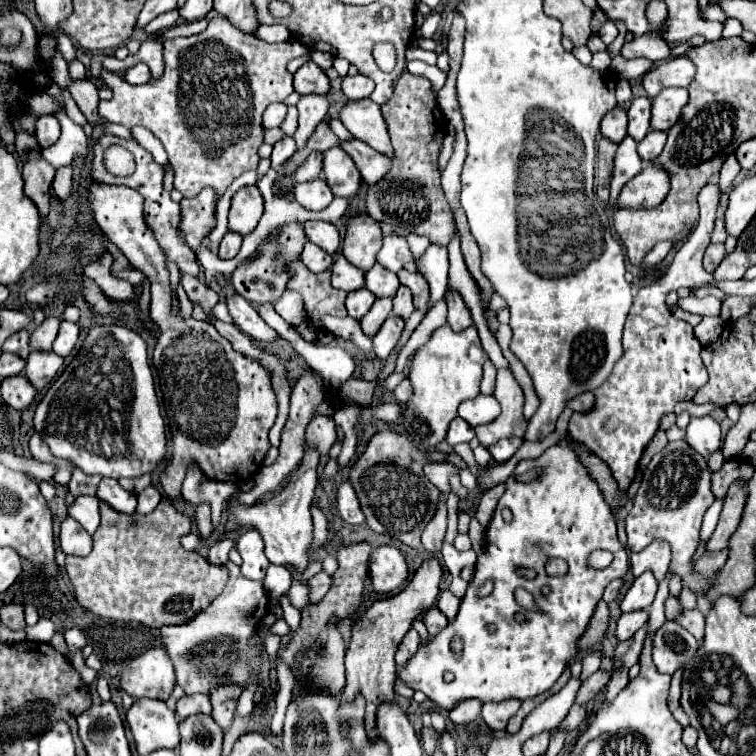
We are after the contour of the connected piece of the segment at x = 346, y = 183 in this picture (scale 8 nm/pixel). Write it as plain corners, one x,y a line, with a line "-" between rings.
331,147
323,153
323,175
329,183
335,197
355,197
361,181
361,173
357,171
353,159
341,149

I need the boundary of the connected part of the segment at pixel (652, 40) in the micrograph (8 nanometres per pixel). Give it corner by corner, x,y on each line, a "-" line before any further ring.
651,31
641,37
635,37
633,41
627,41
621,49
621,55
625,59
645,57
651,61
661,61
661,59
669,57
669,46
655,31

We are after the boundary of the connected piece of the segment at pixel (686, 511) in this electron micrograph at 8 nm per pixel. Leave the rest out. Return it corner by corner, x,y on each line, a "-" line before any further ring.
677,441
659,451
649,467
643,473
643,481
637,497
633,499
633,507
627,515
627,547
631,551
641,551
655,539
665,539
671,545
672,560
669,569
683,577
683,583
703,595
709,585
695,575
691,557
699,545
699,527
705,511
715,501
711,489
711,469
707,467
705,457
697,455
685,441

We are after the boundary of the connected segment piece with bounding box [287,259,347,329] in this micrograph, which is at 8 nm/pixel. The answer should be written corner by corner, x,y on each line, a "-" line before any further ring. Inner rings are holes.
297,259
297,263
293,263
293,267
289,267
287,287
303,295
307,317
315,327
323,329
321,317
325,317
325,315
347,317
347,309
345,309
347,293
333,289
331,271
313,273
307,267
303,267
301,259

